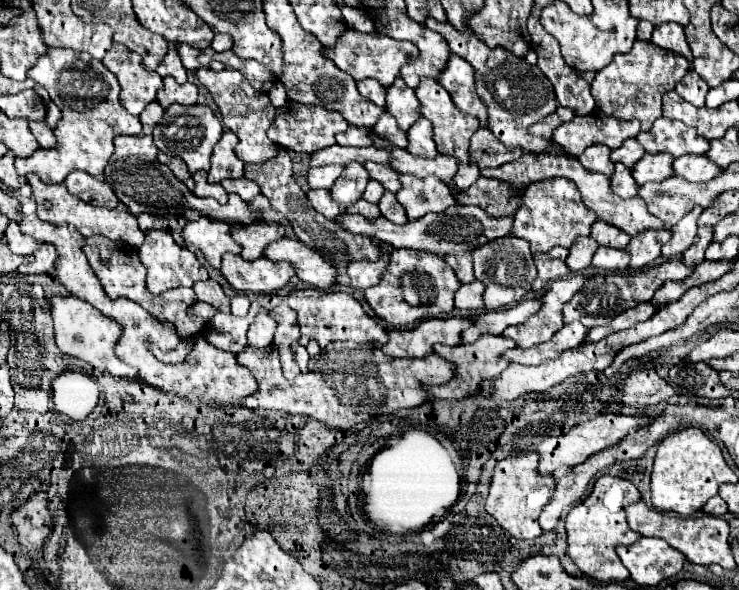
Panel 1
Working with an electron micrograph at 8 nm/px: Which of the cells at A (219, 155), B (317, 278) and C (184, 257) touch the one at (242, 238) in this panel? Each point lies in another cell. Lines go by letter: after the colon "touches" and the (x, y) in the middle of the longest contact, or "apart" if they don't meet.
A: apart
B: touches (269, 243)
C: apart

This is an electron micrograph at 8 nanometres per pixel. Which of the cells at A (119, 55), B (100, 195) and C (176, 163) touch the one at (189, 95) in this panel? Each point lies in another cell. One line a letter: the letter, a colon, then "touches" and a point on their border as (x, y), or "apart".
A: touches (160, 89)
B: apart
C: apart

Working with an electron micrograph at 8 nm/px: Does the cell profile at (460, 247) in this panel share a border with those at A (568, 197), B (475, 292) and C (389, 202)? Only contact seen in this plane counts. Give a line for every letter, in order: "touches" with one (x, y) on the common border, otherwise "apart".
A: touches (512, 225)
B: apart
C: touches (392, 221)

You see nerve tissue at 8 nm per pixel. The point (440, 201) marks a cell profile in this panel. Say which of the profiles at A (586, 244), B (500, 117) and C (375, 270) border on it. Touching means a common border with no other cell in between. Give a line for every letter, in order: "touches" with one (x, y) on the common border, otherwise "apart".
A: apart
B: apart
C: apart

